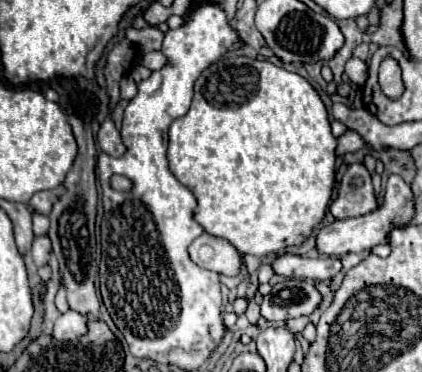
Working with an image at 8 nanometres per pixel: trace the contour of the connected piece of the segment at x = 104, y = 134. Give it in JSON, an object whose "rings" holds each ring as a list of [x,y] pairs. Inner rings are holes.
{"rings":[[[110,119],[100,127],[98,143],[100,143],[102,151],[108,153],[108,155],[112,155],[112,157],[122,157],[126,153],[126,147],[122,143],[120,131],[114,127],[114,123]]]}

